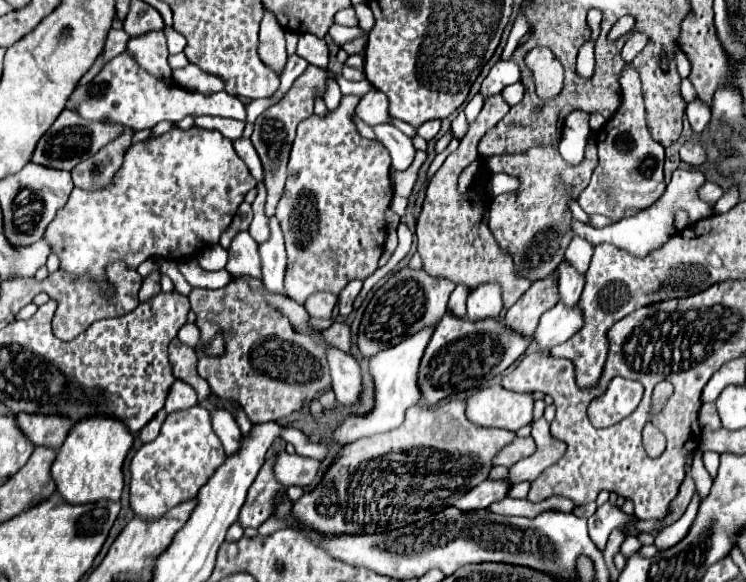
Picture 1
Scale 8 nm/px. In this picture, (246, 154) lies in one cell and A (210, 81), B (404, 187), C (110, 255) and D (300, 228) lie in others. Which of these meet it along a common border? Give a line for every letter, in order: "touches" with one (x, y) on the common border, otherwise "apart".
A: apart
B: apart
C: touches (243, 162)
D: apart

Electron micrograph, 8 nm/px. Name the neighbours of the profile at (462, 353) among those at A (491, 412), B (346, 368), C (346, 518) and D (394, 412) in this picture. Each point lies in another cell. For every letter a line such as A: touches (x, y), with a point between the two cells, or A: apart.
A: touches (483, 385)
B: apart
C: touches (427, 405)
D: touches (420, 363)

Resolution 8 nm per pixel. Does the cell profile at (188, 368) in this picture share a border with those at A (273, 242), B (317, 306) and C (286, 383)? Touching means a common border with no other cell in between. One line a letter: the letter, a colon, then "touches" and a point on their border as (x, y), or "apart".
A: apart
B: apart
C: touches (199, 374)

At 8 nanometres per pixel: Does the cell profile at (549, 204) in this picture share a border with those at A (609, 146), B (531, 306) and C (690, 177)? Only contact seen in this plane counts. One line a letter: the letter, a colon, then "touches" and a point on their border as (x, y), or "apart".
A: touches (593, 170)
B: touches (540, 279)
C: touches (570, 228)

